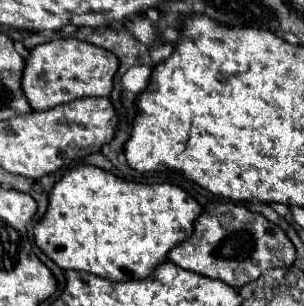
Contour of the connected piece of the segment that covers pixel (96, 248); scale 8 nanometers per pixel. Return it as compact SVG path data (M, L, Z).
M76 164L52 186L48 194L48 210L34 226L36 246L54 260L62 270L84 270L96 276L126 282L146 278L154 266L162 264L168 252L186 240L194 230L194 220L200 216L202 206L180 186L174 184L136 184L114 176L90 164Z

